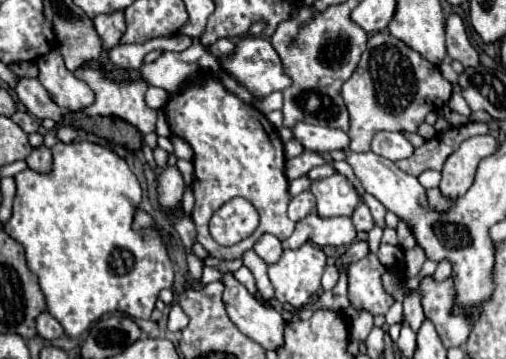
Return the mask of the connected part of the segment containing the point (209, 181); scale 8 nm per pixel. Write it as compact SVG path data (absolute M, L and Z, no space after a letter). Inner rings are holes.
M201 73L201 77L187 81L181 91L169 95L163 111L171 133L185 139L195 151L193 165L197 179L193 179L195 209L191 219L197 227L197 241L209 251L211 257L221 261L239 259L263 233L271 233L277 239L287 239L293 233L295 223L287 217L287 205L291 197L287 191L287 179L283 175L283 143L263 113L241 101L235 93L227 91L223 81L209 73ZM233 197L243 197L257 209L259 227L255 229L253 237L247 237L239 245L223 247L211 239L209 219Z

